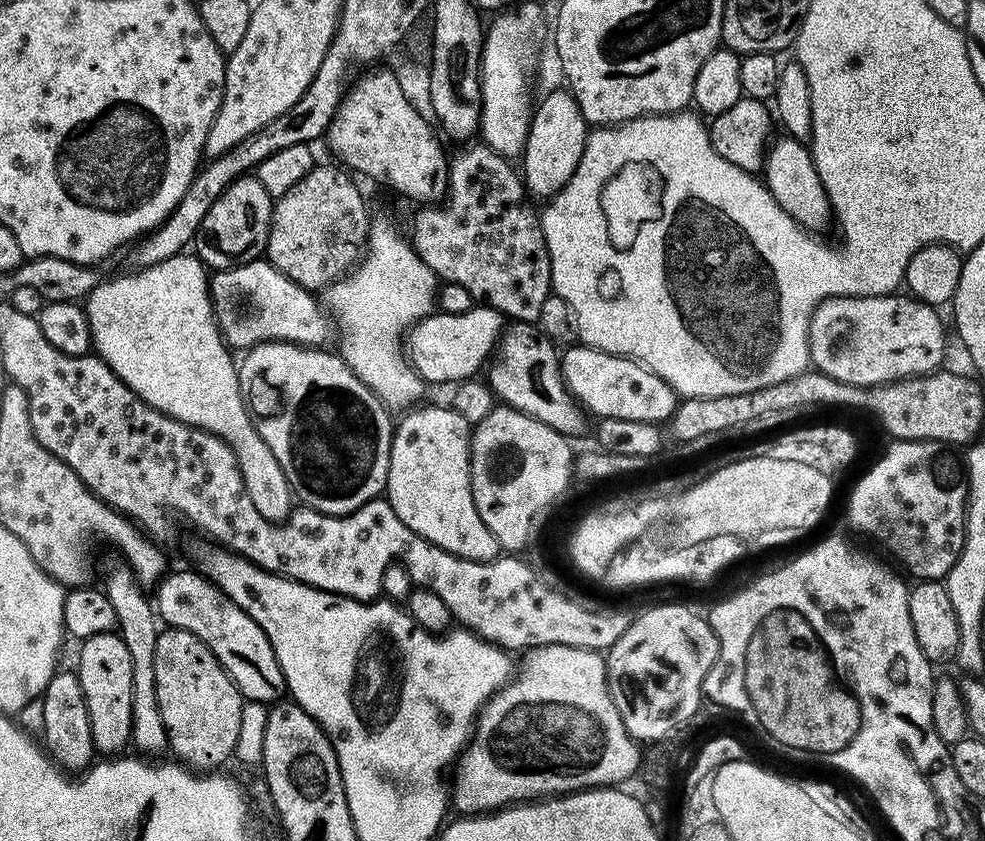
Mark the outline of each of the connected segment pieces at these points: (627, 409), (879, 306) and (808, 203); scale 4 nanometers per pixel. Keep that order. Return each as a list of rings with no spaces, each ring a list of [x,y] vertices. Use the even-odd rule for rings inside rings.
[[[576,342],[573,348],[563,349],[560,358],[562,378],[576,399],[576,403],[585,413],[596,415],[596,418],[622,418],[634,422],[660,424],[672,419],[676,410],[678,397],[675,390],[658,374],[629,360],[627,356],[615,356],[597,348],[589,348],[583,342]]]
[[[889,294],[886,296],[831,296],[829,300],[822,300],[814,310],[814,314],[808,323],[808,354],[815,371],[825,372],[830,378],[838,382],[850,382],[863,388],[871,388],[874,384],[891,384],[894,380],[906,380],[909,376],[926,376],[929,372],[937,371],[944,360],[944,347],[948,340],[944,337],[944,324],[935,307],[931,304],[924,304],[922,301],[913,298],[911,295]]]
[[[785,135],[771,145],[766,153],[762,169],[762,180],[774,202],[790,214],[800,224],[800,227],[809,230],[820,230],[829,223],[833,223],[832,203],[828,201],[828,190],[822,186],[822,178],[816,169],[809,145],[803,140],[795,140],[793,136]],[[817,211],[817,212],[816,212]],[[816,212],[816,213],[812,213]]]

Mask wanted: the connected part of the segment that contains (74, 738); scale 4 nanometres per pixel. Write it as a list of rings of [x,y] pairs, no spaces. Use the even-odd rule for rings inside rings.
[[[57,671],[50,678],[44,695],[39,701],[40,720],[44,723],[43,747],[59,767],[69,774],[80,774],[92,767],[96,743],[92,740],[90,714],[82,694],[82,682],[75,671]]]

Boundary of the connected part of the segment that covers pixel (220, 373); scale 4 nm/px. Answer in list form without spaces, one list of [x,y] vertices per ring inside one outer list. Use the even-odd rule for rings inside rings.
[[[181,254],[166,258],[166,262],[129,273],[129,276],[116,276],[113,280],[101,279],[96,289],[86,297],[95,355],[106,361],[110,370],[114,370],[114,374],[118,374],[118,378],[122,378],[122,382],[126,382],[126,386],[138,394],[138,398],[159,412],[165,412],[167,416],[173,416],[191,428],[200,428],[221,436],[232,447],[236,461],[240,463],[246,494],[250,494],[254,510],[258,510],[258,514],[262,514],[262,518],[272,524],[283,525],[294,511],[294,493],[282,466],[278,466],[278,458],[274,458],[270,446],[266,446],[266,442],[256,432],[256,425],[244,405],[237,361],[232,361],[233,353],[224,343],[212,312],[210,276],[204,263],[195,254]]]

